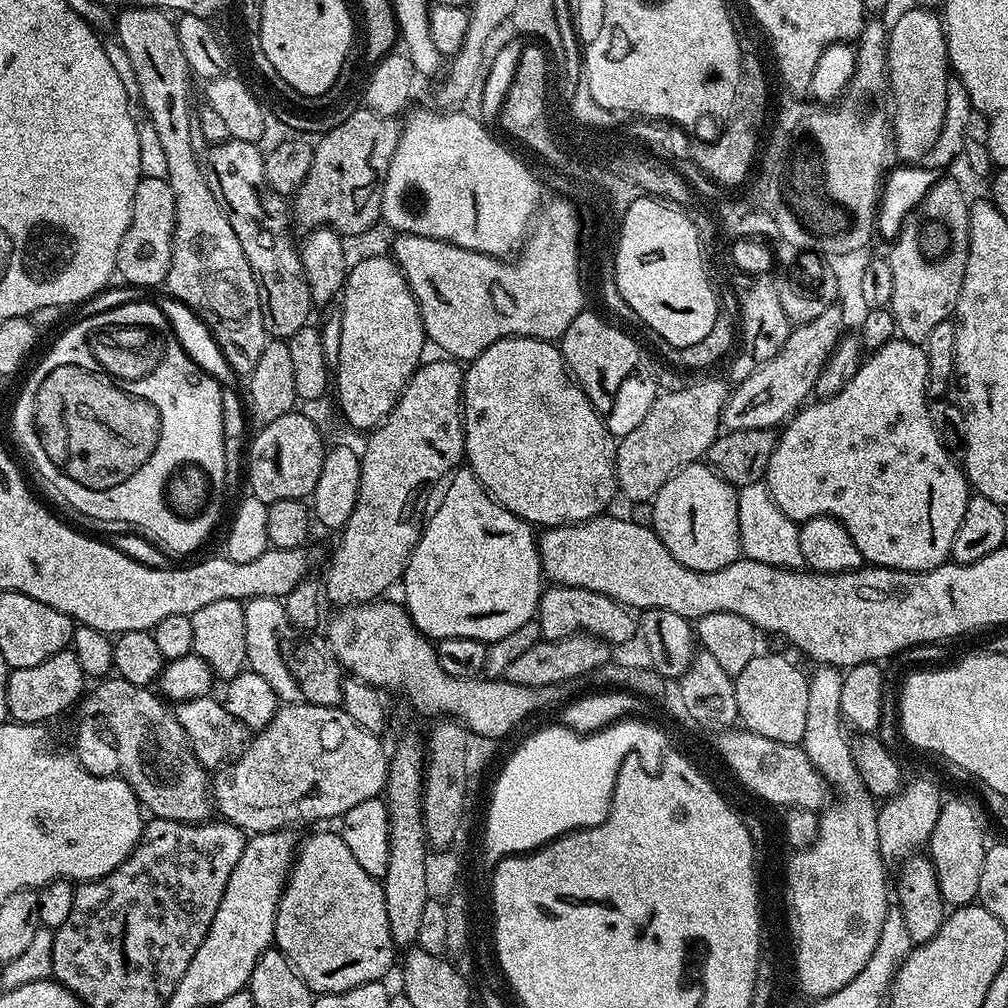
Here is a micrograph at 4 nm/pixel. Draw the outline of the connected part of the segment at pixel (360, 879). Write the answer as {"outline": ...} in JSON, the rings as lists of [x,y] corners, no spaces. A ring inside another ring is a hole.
{"outline":[[[339,831],[316,832],[305,840],[303,837],[278,902],[274,944],[316,994],[345,992],[363,984],[374,984],[383,981],[383,976],[391,970],[398,947],[391,938],[384,889],[377,877],[366,874],[358,866]]]}

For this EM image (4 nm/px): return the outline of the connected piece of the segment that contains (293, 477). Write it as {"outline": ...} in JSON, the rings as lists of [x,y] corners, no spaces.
{"outline":[[[300,410],[282,414],[274,422],[263,425],[256,437],[251,437],[246,452],[246,484],[251,495],[266,505],[279,500],[304,500],[311,497],[322,473],[326,443],[320,437],[321,429]]]}

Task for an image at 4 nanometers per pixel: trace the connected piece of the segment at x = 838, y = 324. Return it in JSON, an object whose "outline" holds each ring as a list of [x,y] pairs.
{"outline":[[[839,306],[823,310],[810,322],[795,325],[786,342],[782,342],[782,350],[778,350],[770,362],[754,370],[750,378],[739,381],[736,388],[731,389],[728,401],[724,403],[723,427],[727,431],[738,431],[775,429],[783,425],[813,395],[818,374],[822,374],[830,354],[845,332],[844,312]]]}

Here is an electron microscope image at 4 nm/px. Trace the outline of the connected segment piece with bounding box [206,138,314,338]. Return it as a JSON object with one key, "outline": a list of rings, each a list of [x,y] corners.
{"outline":[[[226,139],[220,144],[211,145],[207,149],[208,160],[206,156],[206,175],[208,177],[208,185],[210,190],[214,194],[214,198],[218,198],[218,202],[222,206],[222,210],[226,214],[226,218],[230,218],[230,226],[234,230],[234,234],[238,234],[238,242],[242,246],[242,254],[246,254],[246,262],[250,262],[250,270],[254,274],[256,279],[256,285],[260,291],[260,305],[264,308],[264,324],[268,328],[269,337],[272,338],[287,338],[292,336],[298,330],[302,330],[308,323],[308,315],[314,311],[314,305],[312,302],[312,295],[310,294],[310,286],[308,285],[308,279],[304,276],[304,267],[300,261],[300,250],[297,241],[292,241],[292,232],[288,229],[288,220],[290,224],[290,204],[285,197],[279,196],[277,192],[272,191],[268,187],[266,178],[264,177],[264,152],[259,143],[251,144],[245,140]]]}

